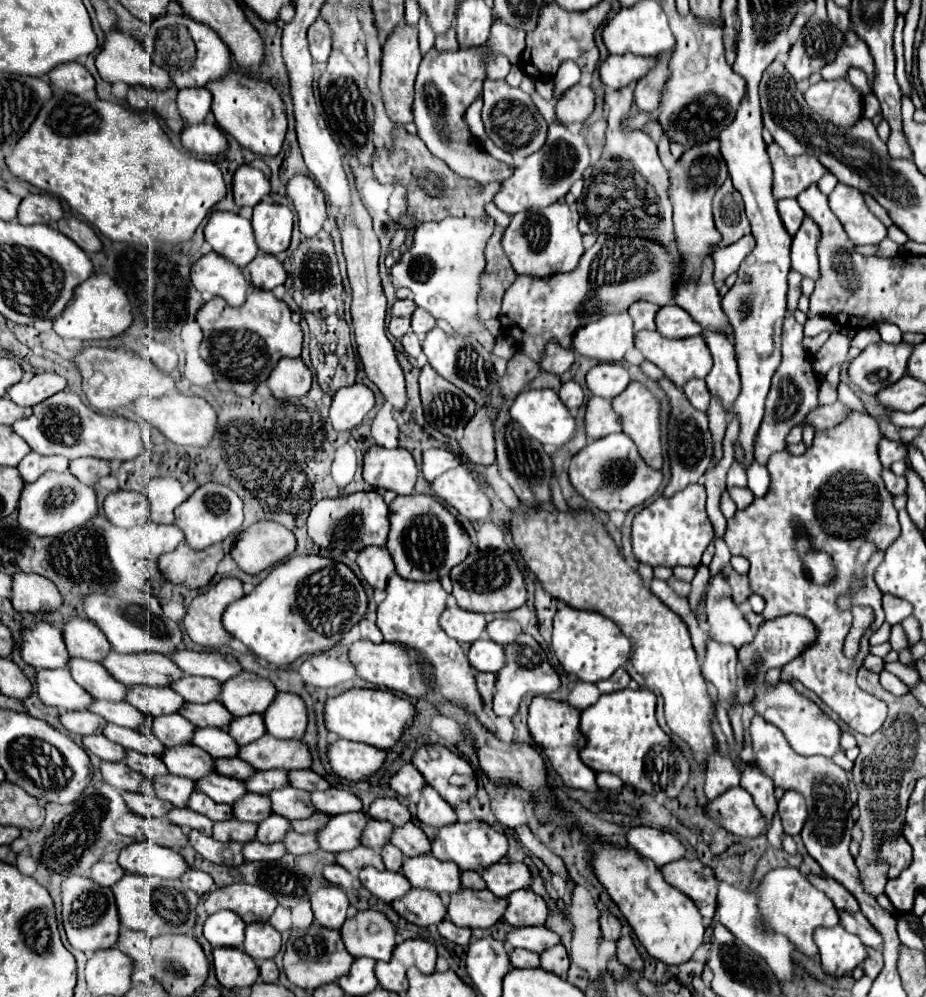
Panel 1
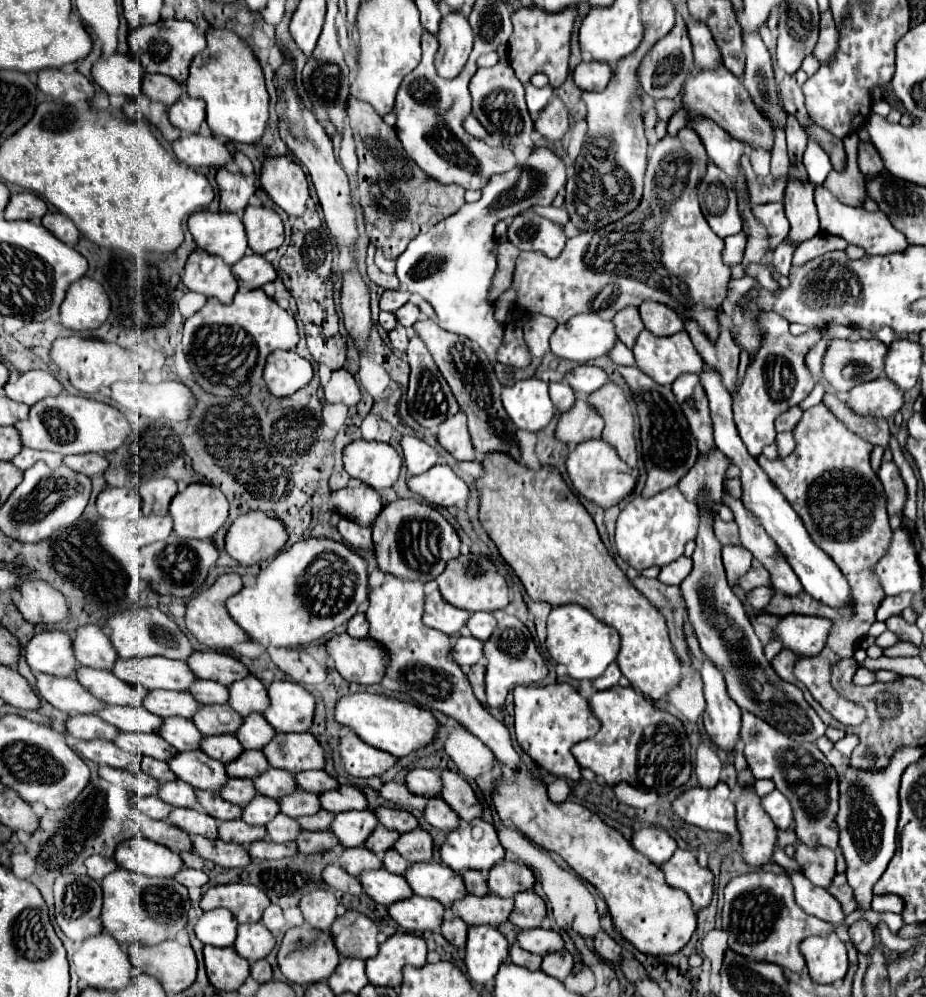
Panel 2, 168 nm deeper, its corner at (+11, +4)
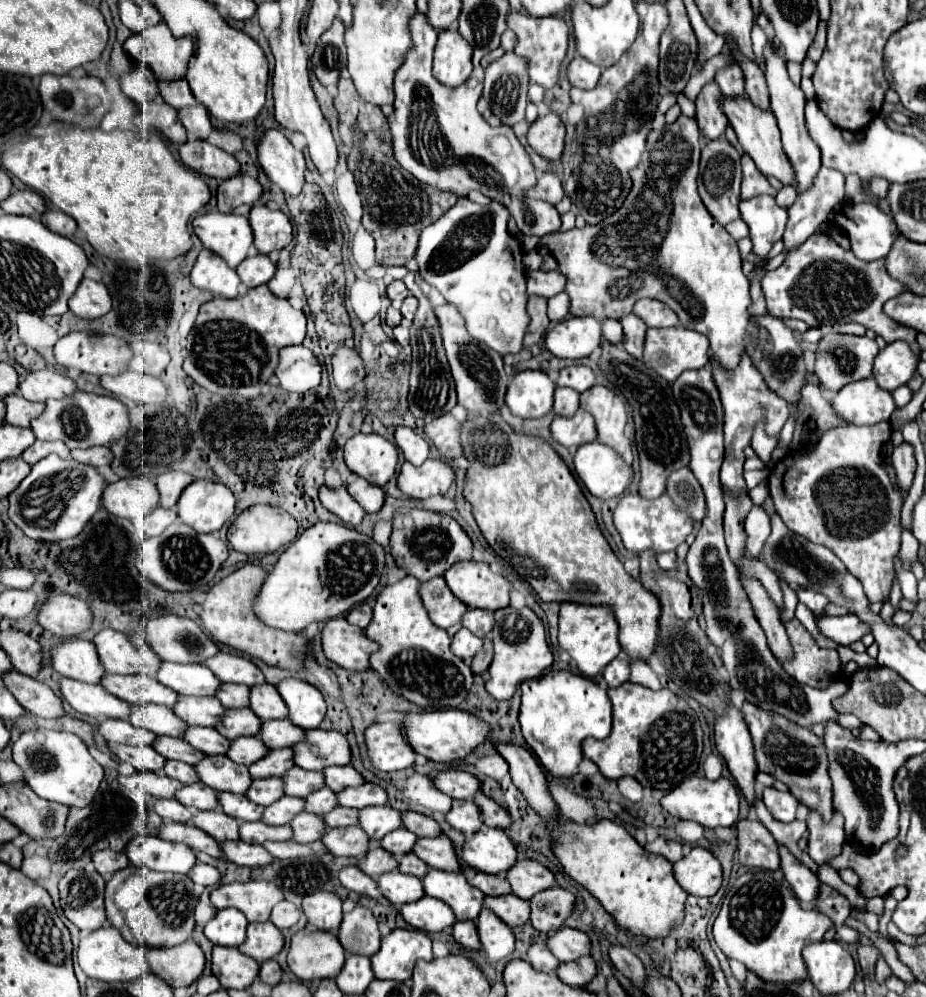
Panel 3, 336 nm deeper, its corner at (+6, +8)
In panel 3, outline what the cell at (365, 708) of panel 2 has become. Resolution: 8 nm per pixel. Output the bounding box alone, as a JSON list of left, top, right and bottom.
[404,709,492,763]

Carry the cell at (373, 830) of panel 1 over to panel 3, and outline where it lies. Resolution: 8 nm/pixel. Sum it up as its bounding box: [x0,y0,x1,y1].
[380,827,418,859]

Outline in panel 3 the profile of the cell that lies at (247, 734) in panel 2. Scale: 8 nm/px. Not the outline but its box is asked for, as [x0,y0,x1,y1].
[260,719,306,749]

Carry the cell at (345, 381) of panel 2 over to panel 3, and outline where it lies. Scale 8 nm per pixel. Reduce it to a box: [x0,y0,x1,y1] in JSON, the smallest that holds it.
[332,345,366,391]

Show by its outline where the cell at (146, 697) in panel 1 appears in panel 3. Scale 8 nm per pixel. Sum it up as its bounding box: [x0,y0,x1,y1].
[174,697,226,727]

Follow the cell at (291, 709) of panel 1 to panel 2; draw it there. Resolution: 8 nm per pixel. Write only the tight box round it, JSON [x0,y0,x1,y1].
[263,681,315,733]

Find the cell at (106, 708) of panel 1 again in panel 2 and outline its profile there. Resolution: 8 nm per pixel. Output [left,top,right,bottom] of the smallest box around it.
[97,705,161,733]

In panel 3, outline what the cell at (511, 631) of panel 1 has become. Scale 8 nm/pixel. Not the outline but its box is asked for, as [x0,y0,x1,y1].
[462,609,494,637]

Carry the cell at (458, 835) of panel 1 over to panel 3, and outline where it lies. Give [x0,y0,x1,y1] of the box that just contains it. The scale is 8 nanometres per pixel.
[462,829,518,873]

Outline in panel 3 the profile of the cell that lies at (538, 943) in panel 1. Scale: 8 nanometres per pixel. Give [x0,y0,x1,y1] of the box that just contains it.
[546,927,592,961]

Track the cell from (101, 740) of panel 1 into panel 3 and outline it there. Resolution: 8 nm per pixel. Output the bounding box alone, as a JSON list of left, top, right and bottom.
[112,745,166,771]

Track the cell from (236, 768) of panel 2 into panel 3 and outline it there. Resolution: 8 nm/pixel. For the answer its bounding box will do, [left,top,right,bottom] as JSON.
[248,749,294,779]

